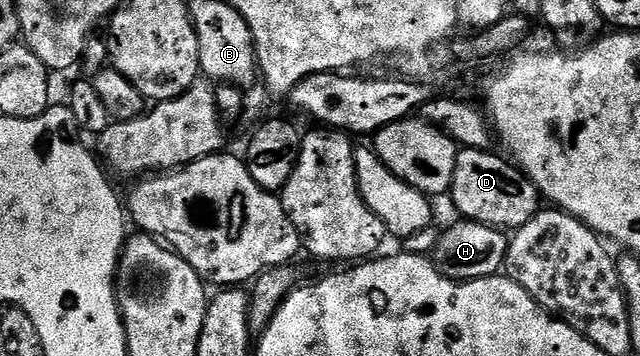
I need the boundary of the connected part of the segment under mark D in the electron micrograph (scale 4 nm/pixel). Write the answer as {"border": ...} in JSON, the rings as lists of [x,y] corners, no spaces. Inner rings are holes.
{"border":[[[464,147],[459,150],[456,169],[452,177],[449,198],[454,198],[454,207],[459,211],[463,220],[471,223],[483,223],[489,227],[500,227],[503,229],[517,229],[528,225],[532,217],[540,209],[540,196],[538,186],[526,176],[509,158],[501,159],[498,155],[493,155],[493,150],[472,149]]]}

